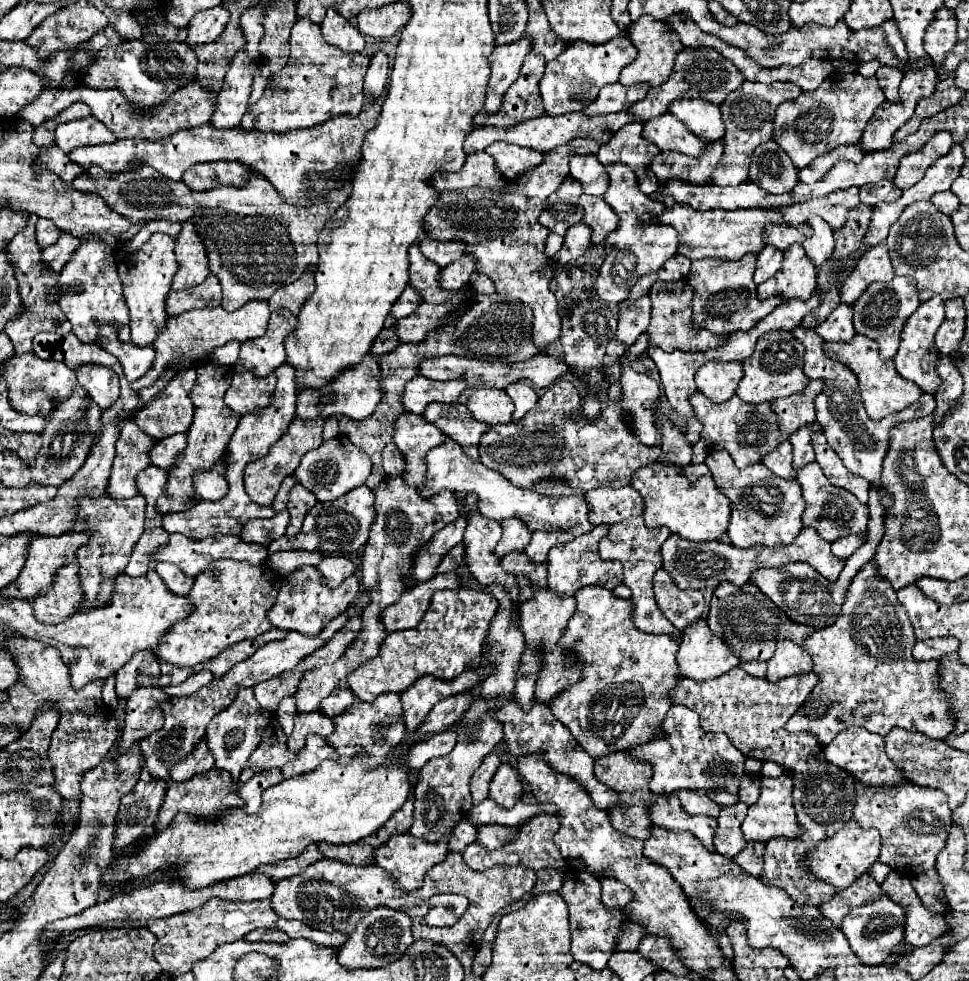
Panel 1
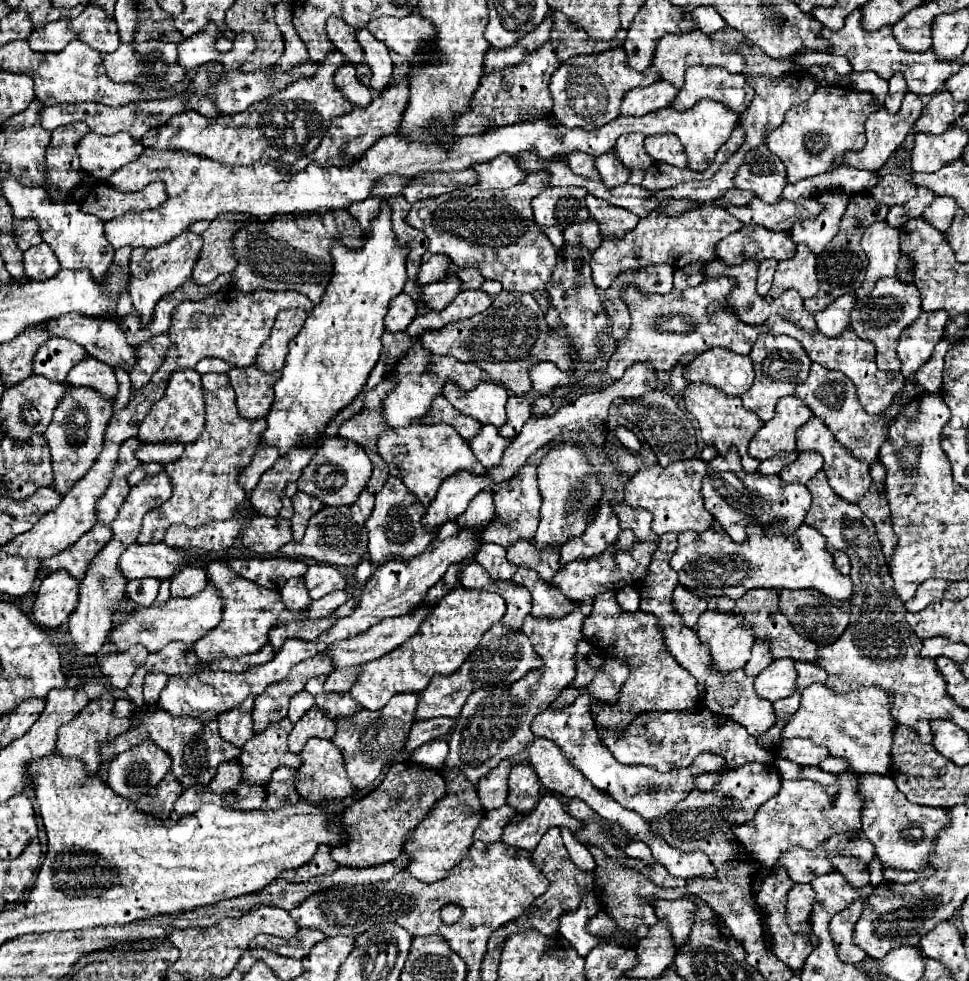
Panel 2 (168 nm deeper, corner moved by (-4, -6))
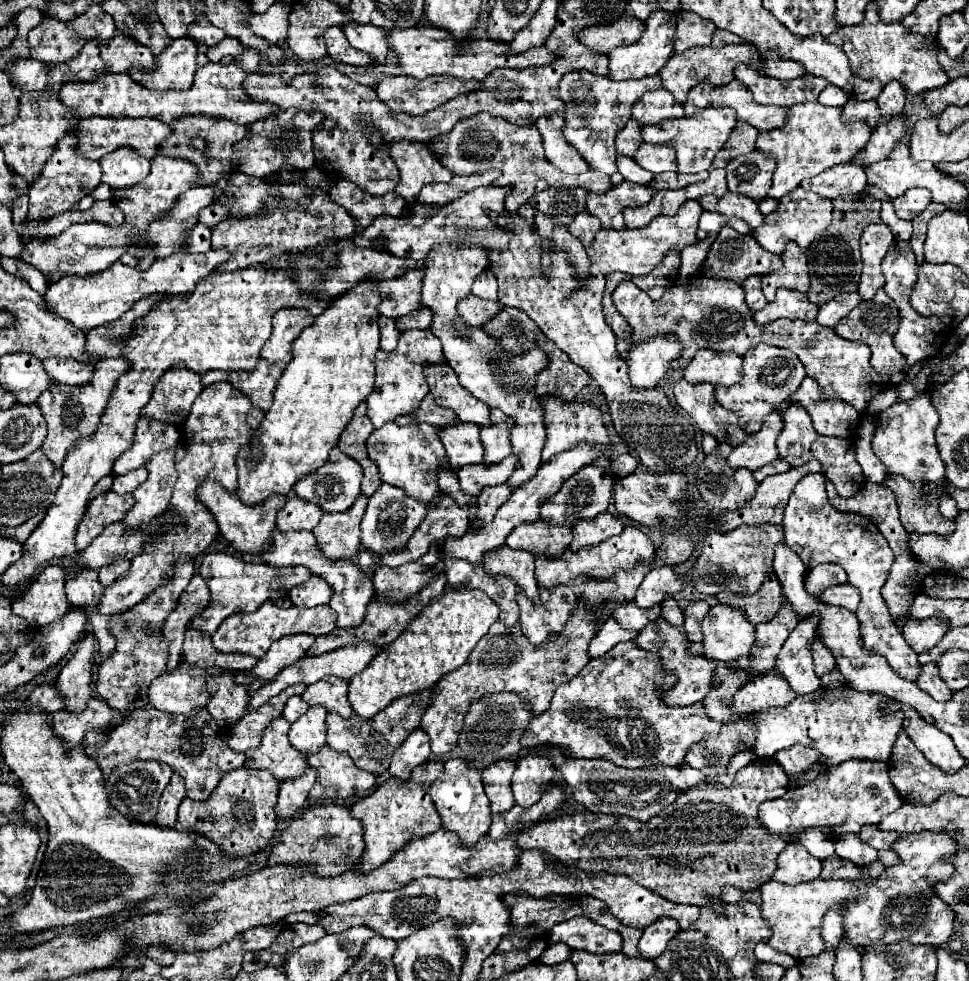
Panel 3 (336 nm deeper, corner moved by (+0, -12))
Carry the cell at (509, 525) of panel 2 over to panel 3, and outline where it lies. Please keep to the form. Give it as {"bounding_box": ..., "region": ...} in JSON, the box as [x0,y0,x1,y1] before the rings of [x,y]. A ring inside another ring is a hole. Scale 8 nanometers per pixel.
{"bounding_box":[421,245,549,487],"region":[[[435,245],[425,259],[425,275],[423,275],[423,291],[421,291],[421,307],[433,311],[431,333],[443,345],[443,357],[449,367],[457,373],[459,381],[465,389],[479,401],[489,407],[499,407],[513,421],[511,429],[511,447],[513,455],[519,457],[515,465],[515,473],[509,483],[513,487],[529,481],[541,463],[541,449],[545,445],[545,427],[543,427],[543,409],[539,397],[533,393],[537,385],[537,375],[549,367],[549,357],[541,349],[531,349],[525,353],[509,353],[505,351],[495,337],[485,333],[481,327],[467,325],[455,305],[463,295],[471,293],[471,285],[475,277],[487,269],[487,253],[479,245]]]}

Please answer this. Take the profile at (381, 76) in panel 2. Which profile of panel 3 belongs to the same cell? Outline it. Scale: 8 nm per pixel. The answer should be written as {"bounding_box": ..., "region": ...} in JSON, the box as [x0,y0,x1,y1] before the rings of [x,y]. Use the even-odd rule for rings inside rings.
{"bounding_box":[343,23,389,63],"region":[[[345,23],[343,33],[351,47],[369,53],[375,63],[383,63],[389,51],[387,43],[387,31],[379,29],[375,25],[361,25],[361,23]]]}

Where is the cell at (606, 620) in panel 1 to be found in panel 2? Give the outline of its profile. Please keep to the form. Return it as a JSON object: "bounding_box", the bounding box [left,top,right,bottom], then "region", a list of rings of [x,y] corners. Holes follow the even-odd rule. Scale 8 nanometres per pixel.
{"bounding_box":[583,591,697,735],"region":[[[613,591],[599,593],[593,599],[591,613],[583,621],[583,637],[593,647],[597,647],[605,659],[615,657],[617,661],[623,661],[629,667],[629,679],[621,687],[617,703],[591,703],[591,717],[595,721],[595,727],[611,735],[623,735],[631,721],[643,713],[667,713],[691,709],[693,705],[697,705],[697,681],[691,677],[687,669],[683,669],[671,657],[671,653],[667,653],[667,647],[663,645],[663,637],[659,633],[659,621],[655,615],[643,611],[627,613],[619,607]]]}

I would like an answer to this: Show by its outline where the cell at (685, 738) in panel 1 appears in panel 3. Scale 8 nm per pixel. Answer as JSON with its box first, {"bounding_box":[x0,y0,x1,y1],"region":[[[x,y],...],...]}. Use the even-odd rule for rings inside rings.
{"bounding_box":[519,641,721,769],"region":[[[633,641],[617,643],[605,655],[591,659],[579,675],[575,675],[573,679],[569,679],[557,687],[557,691],[551,699],[551,707],[543,715],[539,715],[527,723],[519,743],[523,747],[551,743],[551,745],[565,747],[575,757],[583,757],[583,759],[601,759],[603,757],[603,759],[613,761],[615,765],[629,767],[629,769],[645,769],[645,767],[651,767],[657,763],[681,765],[685,751],[693,743],[701,741],[701,735],[717,735],[721,729],[721,723],[709,719],[703,703],[693,703],[689,707],[665,705],[661,699],[661,693],[675,687],[677,677],[663,669],[665,667],[661,665],[659,655],[637,647]]]}

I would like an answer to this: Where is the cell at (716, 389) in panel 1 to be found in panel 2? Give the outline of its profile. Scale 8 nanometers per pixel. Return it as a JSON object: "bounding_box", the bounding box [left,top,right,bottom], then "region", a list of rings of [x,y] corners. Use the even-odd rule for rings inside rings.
{"bounding_box":[687,347,753,397],"region":[[[723,347],[701,353],[687,367],[687,379],[705,383],[729,397],[741,397],[753,385],[753,361],[749,355],[737,355]]]}

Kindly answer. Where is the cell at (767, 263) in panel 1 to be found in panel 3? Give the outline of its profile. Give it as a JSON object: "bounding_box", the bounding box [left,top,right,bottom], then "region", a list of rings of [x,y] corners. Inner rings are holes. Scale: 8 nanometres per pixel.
{"bounding_box":[741,275,767,311],"region":[[[753,275],[751,279],[745,279],[745,283],[741,287],[745,291],[745,303],[749,305],[751,311],[759,311],[767,303],[767,299],[765,299],[761,287],[759,287],[759,277],[757,275]]]}

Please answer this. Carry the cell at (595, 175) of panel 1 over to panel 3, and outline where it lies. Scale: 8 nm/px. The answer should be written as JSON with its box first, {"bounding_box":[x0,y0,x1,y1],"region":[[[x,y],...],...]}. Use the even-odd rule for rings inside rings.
{"bounding_box":[535,113,589,173],"region":[[[545,113],[535,121],[535,127],[543,135],[545,155],[551,165],[555,165],[565,173],[583,173],[589,169],[583,157],[579,157],[577,151],[563,137],[565,127],[563,113]]]}

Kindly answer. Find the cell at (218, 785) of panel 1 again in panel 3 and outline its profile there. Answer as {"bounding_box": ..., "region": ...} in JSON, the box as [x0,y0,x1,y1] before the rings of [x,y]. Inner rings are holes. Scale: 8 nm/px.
{"bounding_box":[177,767,279,859],"region":[[[241,767],[229,771],[219,781],[219,787],[211,793],[211,799],[207,799],[207,803],[183,799],[183,803],[179,805],[177,821],[185,831],[193,831],[213,841],[227,857],[243,859],[257,851],[263,851],[271,843],[279,821],[275,813],[277,793],[279,781],[275,779],[275,775],[271,775],[269,771]]]}

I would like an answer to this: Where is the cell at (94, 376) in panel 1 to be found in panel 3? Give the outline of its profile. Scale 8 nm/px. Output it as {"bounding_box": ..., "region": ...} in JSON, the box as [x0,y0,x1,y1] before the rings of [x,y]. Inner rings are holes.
{"bounding_box":[43,357,95,385],"region":[[[57,357],[43,359],[43,367],[51,379],[67,385],[83,385],[91,381],[91,375],[95,371],[93,363],[83,363],[75,359],[57,359]]]}

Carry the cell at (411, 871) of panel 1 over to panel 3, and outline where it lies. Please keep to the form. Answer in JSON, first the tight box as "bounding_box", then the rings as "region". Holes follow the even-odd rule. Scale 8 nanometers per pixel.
{"bounding_box":[431,759,491,845],"region":[[[463,759],[447,761],[443,775],[435,783],[435,791],[431,791],[431,797],[443,819],[443,827],[449,831],[457,831],[457,835],[463,839],[463,843],[471,845],[471,843],[477,843],[483,835],[487,835],[489,825],[491,825],[489,799],[483,791],[481,771],[469,769],[467,761],[463,761]]]}

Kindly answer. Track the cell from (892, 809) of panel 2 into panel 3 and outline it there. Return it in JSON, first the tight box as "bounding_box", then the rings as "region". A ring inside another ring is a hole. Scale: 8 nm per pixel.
{"bounding_box":[859,825,895,849],"region":[[[875,825],[871,827],[863,827],[863,831],[859,833],[859,839],[875,849],[889,849],[889,845],[895,841],[895,833],[885,833],[885,831],[879,831]]]}

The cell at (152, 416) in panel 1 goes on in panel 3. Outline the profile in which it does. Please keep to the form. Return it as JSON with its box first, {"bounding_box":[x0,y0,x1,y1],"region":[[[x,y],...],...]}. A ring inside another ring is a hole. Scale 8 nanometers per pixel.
{"bounding_box":[143,363,201,427],"region":[[[177,363],[155,383],[153,395],[143,407],[143,415],[181,427],[189,415],[191,403],[201,391],[201,375],[187,369],[183,363]]]}

